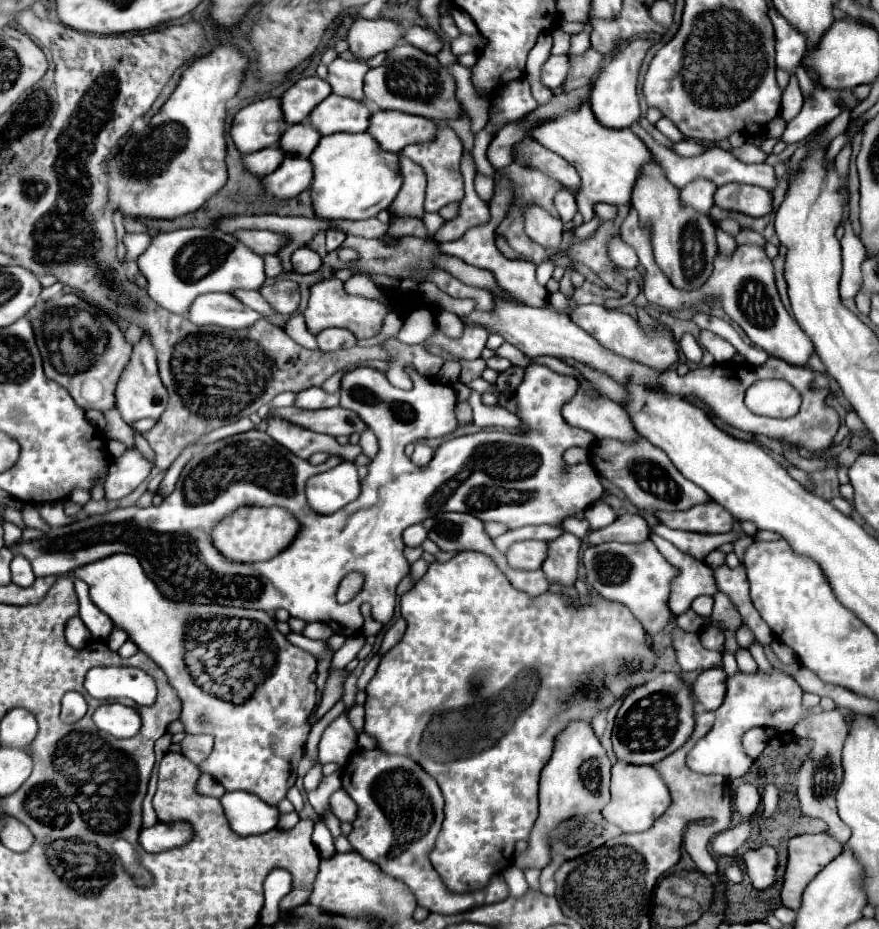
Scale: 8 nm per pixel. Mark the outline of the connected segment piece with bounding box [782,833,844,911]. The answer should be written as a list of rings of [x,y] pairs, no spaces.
[[[828,833],[798,835],[788,843],[788,867],[782,887],[782,905],[798,909],[806,885],[844,849],[844,843],[834,841]]]

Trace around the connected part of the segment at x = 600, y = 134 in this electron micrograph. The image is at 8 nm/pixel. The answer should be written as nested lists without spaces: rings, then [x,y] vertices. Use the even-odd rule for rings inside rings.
[[[588,99],[586,105],[582,105],[582,109],[574,109],[574,113],[558,117],[558,121],[546,121],[546,125],[538,125],[538,129],[534,129],[530,137],[540,145],[544,145],[546,149],[558,153],[578,171],[582,187],[576,193],[576,203],[578,211],[584,217],[584,223],[588,223],[594,217],[592,209],[594,203],[600,201],[610,205],[630,203],[632,187],[640,173],[640,165],[652,159],[648,147],[630,129],[610,129],[600,125],[590,109]]]

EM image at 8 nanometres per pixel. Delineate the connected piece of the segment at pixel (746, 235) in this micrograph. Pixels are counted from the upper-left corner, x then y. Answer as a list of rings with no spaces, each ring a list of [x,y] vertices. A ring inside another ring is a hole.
[[[742,227],[740,229],[740,233],[736,235],[736,243],[738,245],[744,245],[744,243],[756,243],[756,245],[762,245],[764,247],[764,237],[760,235],[760,233],[756,233],[756,231],[752,231],[752,229],[748,229],[748,227]]]

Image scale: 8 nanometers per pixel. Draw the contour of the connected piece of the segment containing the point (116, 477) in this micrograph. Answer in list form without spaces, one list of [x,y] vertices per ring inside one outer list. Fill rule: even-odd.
[[[126,451],[110,465],[110,475],[104,483],[104,499],[118,501],[130,495],[150,473],[152,463],[144,459],[140,451]]]

